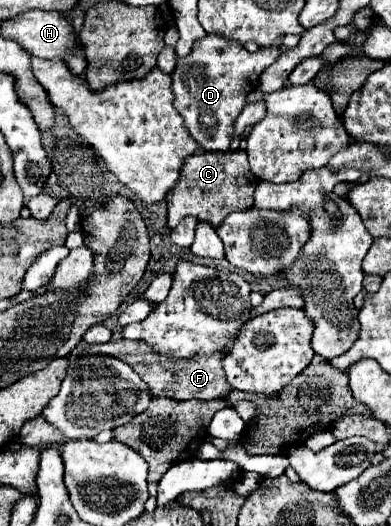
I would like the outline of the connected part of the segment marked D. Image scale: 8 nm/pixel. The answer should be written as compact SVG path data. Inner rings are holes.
M205 35L195 41L191 53L187 57L179 57L175 71L171 73L173 79L173 95L175 95L175 109L185 121L185 129L189 135L199 143L205 151L229 151L231 137L235 129L235 121L243 107L247 105L247 95L257 87L259 75L267 69L281 51L287 51L299 43L299 35L285 35L285 41L279 49L261 47L259 51L251 53L241 43L227 39L223 35Z

